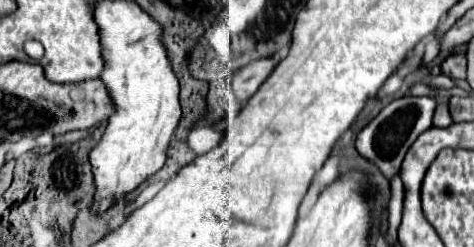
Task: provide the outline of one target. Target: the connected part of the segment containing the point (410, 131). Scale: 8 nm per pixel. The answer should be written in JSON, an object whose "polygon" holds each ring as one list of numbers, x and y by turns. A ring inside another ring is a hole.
{"polygon":[[404,96,398,100,392,100,386,108,382,108,382,112,370,120,358,134,356,140,356,150,368,158,370,162,374,162,380,172,386,176,386,180,392,180,394,174,398,172,404,154,408,152,408,148,412,146,412,142,432,126,432,114,436,110,436,102,432,98,414,98,414,96]]}

